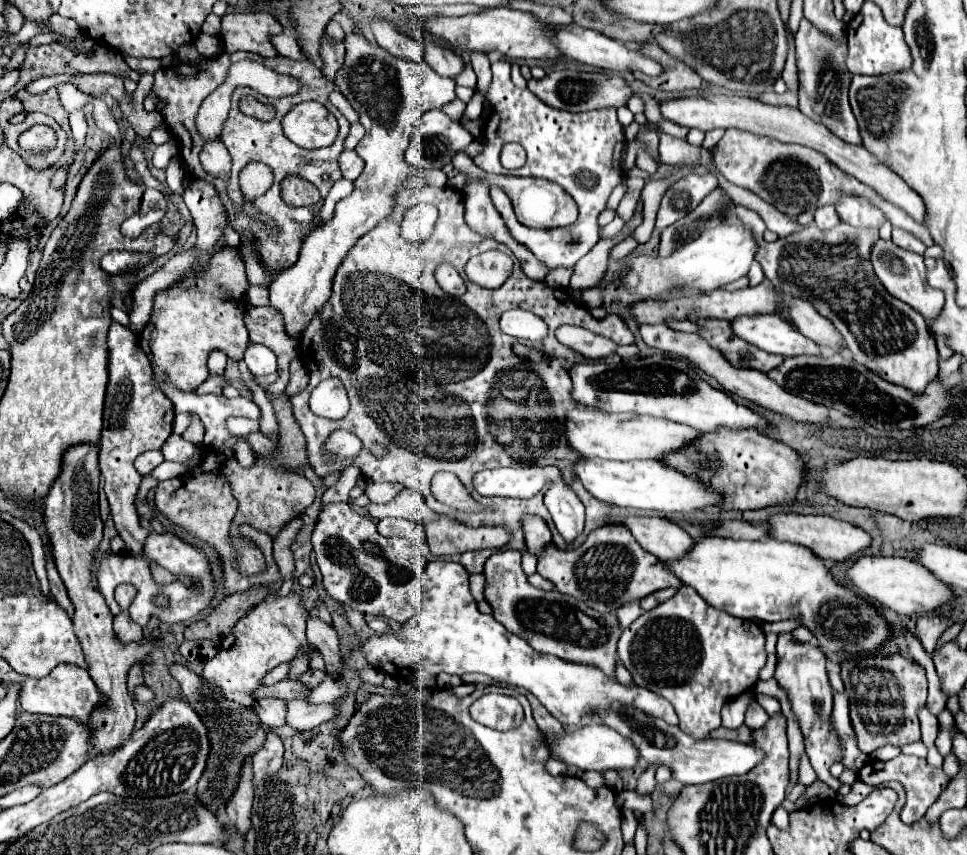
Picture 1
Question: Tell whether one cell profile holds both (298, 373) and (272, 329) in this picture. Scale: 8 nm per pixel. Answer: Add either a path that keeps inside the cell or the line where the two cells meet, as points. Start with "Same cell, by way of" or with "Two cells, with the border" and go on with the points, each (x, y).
Two cells, with the border (284, 393), (286, 386), (289, 384), (289, 365), (292, 362), (292, 360), (300, 357)

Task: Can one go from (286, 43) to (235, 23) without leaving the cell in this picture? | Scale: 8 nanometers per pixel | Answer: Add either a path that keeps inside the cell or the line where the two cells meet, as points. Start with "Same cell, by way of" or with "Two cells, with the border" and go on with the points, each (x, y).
Two cells, with the border (278, 55), (271, 41), (269, 41), (269, 37), (281, 34), (284, 30)

